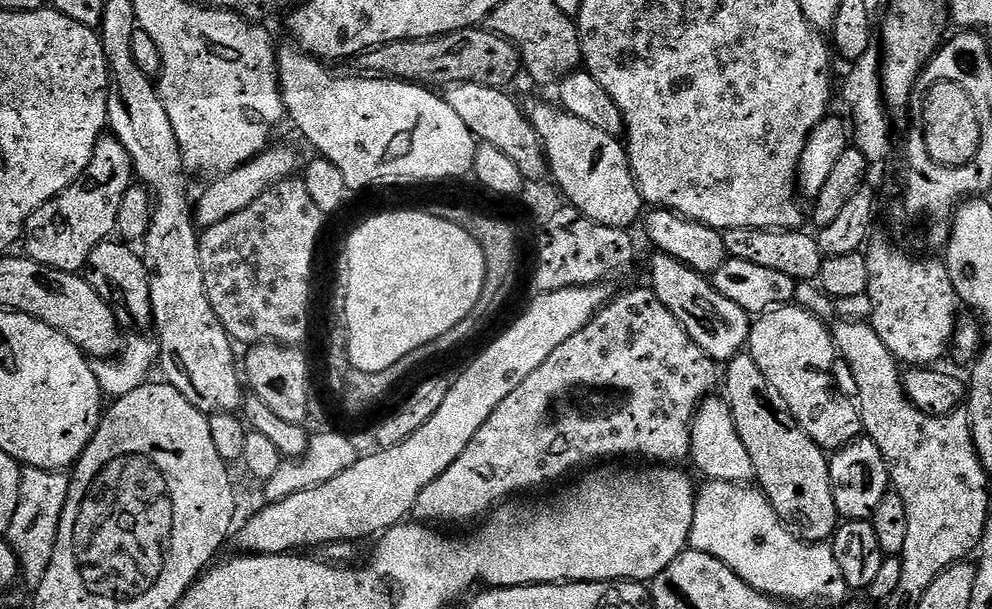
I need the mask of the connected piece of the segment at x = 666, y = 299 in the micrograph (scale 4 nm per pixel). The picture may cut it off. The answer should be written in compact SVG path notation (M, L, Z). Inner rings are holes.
M663 254L653 255L650 287L658 302L678 318L682 330L698 342L711 360L727 362L747 349L748 335L752 333L753 317L738 302L730 302L713 286L711 279L687 268L682 262Z

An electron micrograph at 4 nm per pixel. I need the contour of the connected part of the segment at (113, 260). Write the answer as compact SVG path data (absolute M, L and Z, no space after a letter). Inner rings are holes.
M112 238L105 240L90 254L86 265L86 279L90 286L94 286L94 290L98 290L102 299L112 305L112 313L116 315L121 329L136 328L132 330L144 334L153 327L148 268L141 253L132 251L136 250L123 242L117 242Z

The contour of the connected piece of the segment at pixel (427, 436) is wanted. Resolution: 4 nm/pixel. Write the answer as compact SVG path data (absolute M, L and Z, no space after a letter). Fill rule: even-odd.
M591 284L590 286L582 286L581 288L567 288L566 290L554 290L553 292L539 293L535 298L536 301L481 354L477 360L472 360L468 364L468 369L461 374L457 380L453 379L448 385L448 393L446 399L442 401L442 406L438 406L438 411L434 413L434 418L430 418L430 422L426 422L426 426L418 426L418 430L414 430L414 434L410 434L410 438L406 438L402 442L398 442L398 446L390 446L389 448L380 448L372 452L369 456L361 455L348 470L344 470L337 477L331 478L330 481L322 482L320 485L314 485L312 488L305 488L300 493L290 494L289 497L282 498L280 501L265 503L261 512L256 512L244 525L237 527L234 532L234 540L236 536L236 544L241 553L255 554L257 556L283 556L291 553L293 550L312 550L308 548L316 548L328 544L342 543L344 541L359 542L367 536L371 538L379 537L388 531L395 524L401 523L405 519L404 516L413 511L418 502L418 494L422 494L422 490L426 490L426 486L430 486L430 482L434 482L434 478L438 478L438 474L442 474L442 470L446 470L446 466L454 463L454 458L458 458L458 454L462 454L462 450L466 450L466 446L470 442L470 438L474 438L474 434L478 434L478 430L482 430L482 426L486 426L486 418L490 418L490 414L494 414L494 410L498 410L498 406L502 406L502 402L506 402L506 398L510 398L510 394L514 394L514 390L518 390L518 386L522 386L522 382L526 378L530 378L530 374L534 374L534 370L538 370L538 366L542 366L542 362L546 362L546 358L550 358L550 354L554 354L554 350L558 350L558 346L562 346L562 342L566 342L566 338L574 338L574 334L578 334L578 330L582 330L596 316L596 313L608 303L610 293L607 292L604 284Z

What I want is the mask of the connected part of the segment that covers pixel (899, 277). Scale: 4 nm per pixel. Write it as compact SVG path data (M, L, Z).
M887 239L875 240L866 248L866 271L869 274L866 301L872 307L872 329L882 342L886 342L886 350L890 350L901 365L939 365L944 347L953 343L958 323L958 301L948 267L936 258L917 258Z

